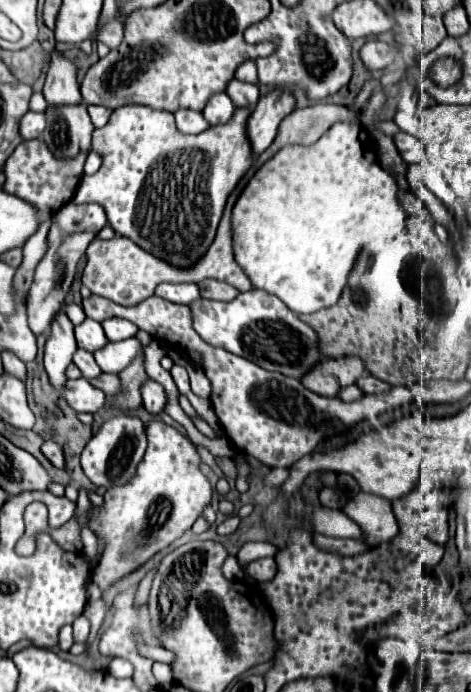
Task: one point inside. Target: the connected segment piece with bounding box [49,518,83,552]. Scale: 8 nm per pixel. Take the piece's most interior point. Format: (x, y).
(67, 536)

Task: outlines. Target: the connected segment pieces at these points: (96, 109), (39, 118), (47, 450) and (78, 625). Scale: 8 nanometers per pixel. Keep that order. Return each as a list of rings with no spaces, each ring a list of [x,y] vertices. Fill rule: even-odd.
[[[87,106],[87,110],[89,110],[91,122],[95,124],[95,128],[103,128],[103,126],[109,122],[111,110],[107,110],[107,108],[103,108],[103,106]]]
[[[27,112],[21,118],[21,136],[23,140],[33,140],[33,138],[41,138],[43,130],[45,130],[45,114],[43,112]]]
[[[47,440],[43,446],[41,446],[41,452],[51,460],[53,466],[57,468],[63,468],[65,466],[65,454],[63,454],[63,448],[51,440]]]
[[[79,616],[75,622],[73,622],[73,634],[75,634],[75,642],[85,642],[87,636],[89,636],[89,620],[85,616]]]

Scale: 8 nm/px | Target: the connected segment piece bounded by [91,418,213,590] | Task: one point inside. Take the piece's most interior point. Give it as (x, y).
(168, 493)

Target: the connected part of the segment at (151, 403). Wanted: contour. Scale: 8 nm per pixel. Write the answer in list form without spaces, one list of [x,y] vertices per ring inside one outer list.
[[[145,380],[143,388],[141,388],[141,396],[143,396],[143,406],[151,412],[151,414],[159,414],[163,412],[163,406],[167,402],[163,388],[153,380]]]

